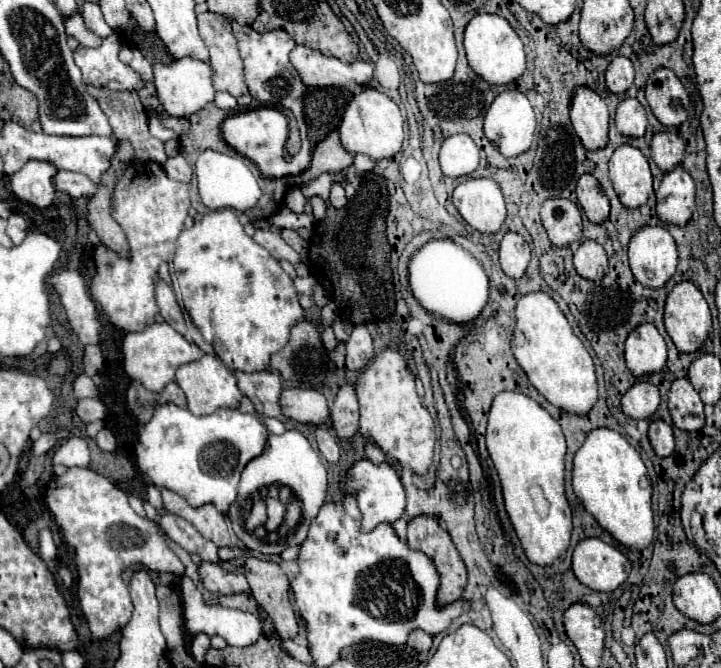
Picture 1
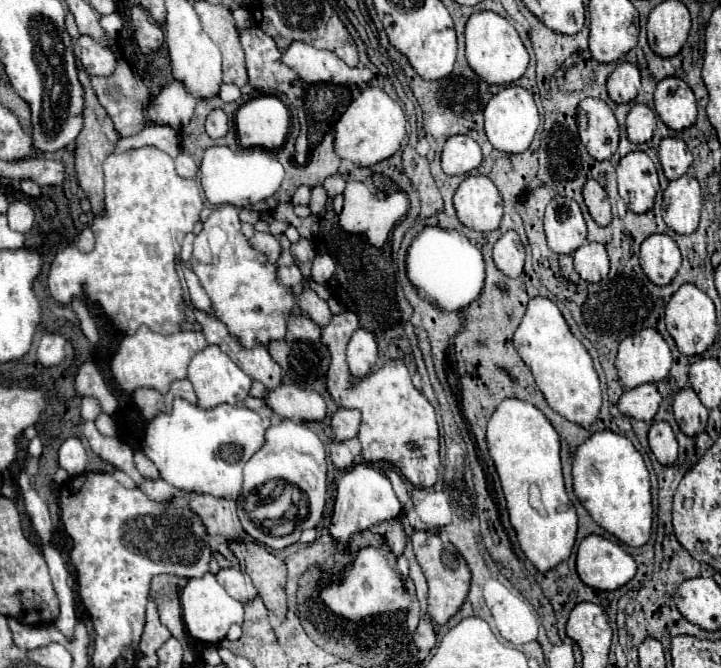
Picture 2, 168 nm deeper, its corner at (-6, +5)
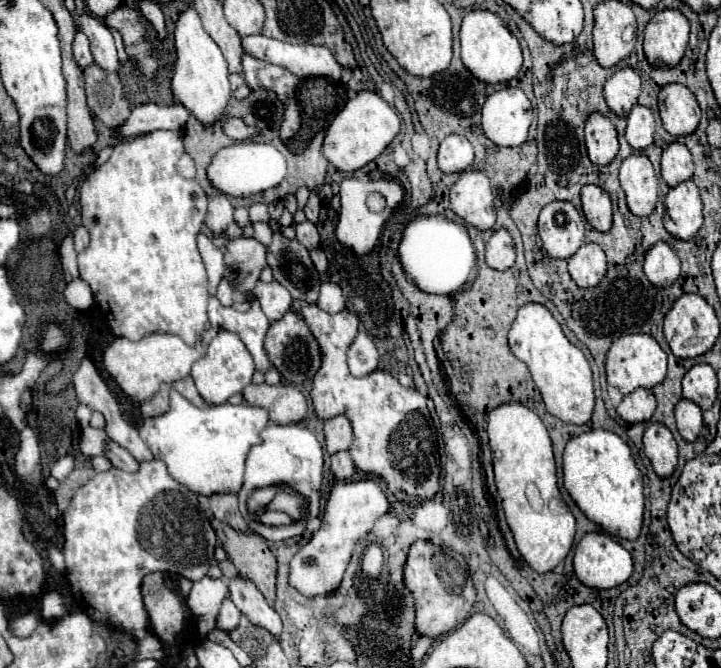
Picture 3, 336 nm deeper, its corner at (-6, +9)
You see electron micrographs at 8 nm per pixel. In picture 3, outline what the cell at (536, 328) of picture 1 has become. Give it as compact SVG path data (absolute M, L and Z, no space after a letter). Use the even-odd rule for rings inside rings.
M540 303L522 305L508 333L508 341L510 341L512 353L518 359L522 359L526 367L530 369L530 375L542 393L546 409L554 417L566 423L574 423L574 425L588 423L596 403L592 369L584 353L566 339L560 323L554 319L550 309Z

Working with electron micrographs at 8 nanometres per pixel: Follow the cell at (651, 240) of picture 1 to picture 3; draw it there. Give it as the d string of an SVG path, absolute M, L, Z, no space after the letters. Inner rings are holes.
M658 241L646 251L644 273L656 287L670 287L680 277L680 259L666 241Z

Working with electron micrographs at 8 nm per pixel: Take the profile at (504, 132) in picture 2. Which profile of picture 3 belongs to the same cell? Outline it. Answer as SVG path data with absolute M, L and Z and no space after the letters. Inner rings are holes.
M504 87L482 105L482 129L498 147L516 147L528 139L532 103L520 87Z

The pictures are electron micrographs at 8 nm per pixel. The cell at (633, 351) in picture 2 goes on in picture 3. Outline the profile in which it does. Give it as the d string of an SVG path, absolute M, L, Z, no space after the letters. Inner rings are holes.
M646 333L624 335L612 343L606 355L606 379L608 379L608 385L620 389L620 393L628 395L638 387L652 389L654 385L662 383L664 377L666 377L666 353L662 351L662 347L652 335L646 335Z

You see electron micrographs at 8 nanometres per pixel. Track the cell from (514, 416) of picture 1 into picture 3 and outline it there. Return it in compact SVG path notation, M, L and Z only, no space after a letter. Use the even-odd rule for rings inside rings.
M502 403L488 415L488 437L498 495L502 497L502 507L516 539L516 547L536 573L548 573L570 553L576 523L566 505L562 509L552 509L552 503L562 501L562 495L556 483L556 463L550 435L530 407L522 403ZM528 485L538 489L540 501L536 505L530 503Z

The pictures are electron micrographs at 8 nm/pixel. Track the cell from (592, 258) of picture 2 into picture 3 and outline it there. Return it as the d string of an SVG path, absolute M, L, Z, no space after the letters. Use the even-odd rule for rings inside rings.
M584 243L570 259L568 271L578 287L596 287L606 275L606 255L600 245Z

